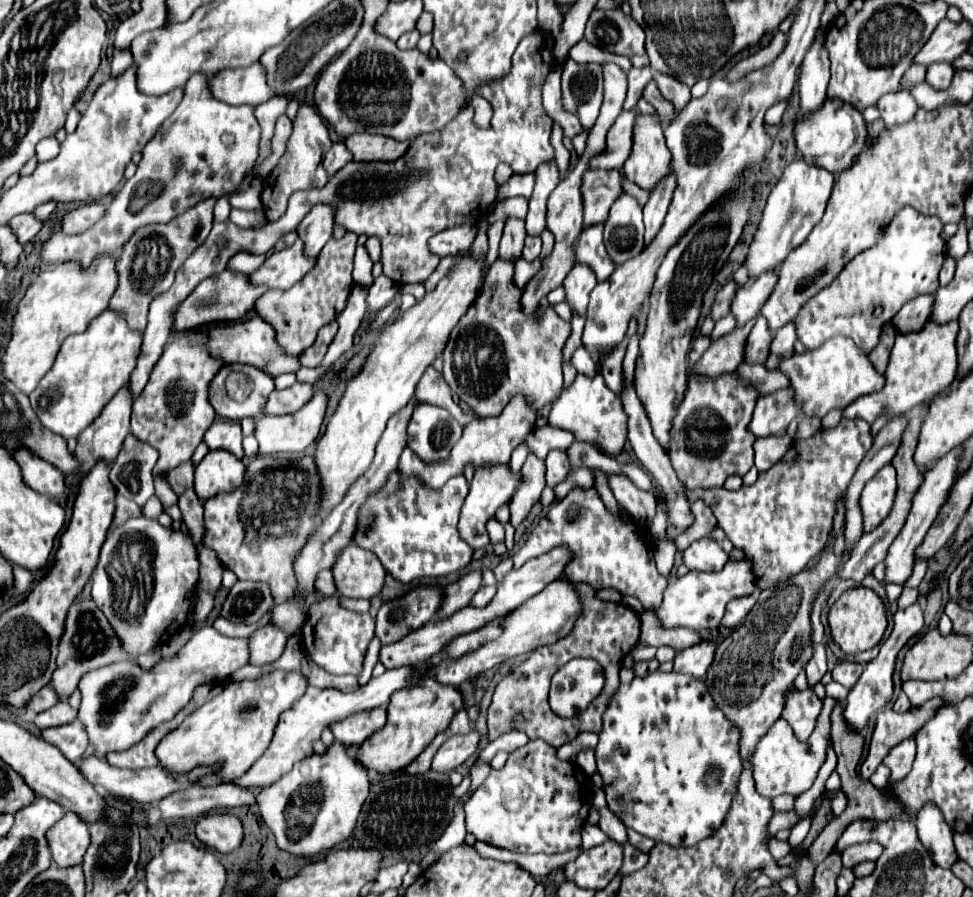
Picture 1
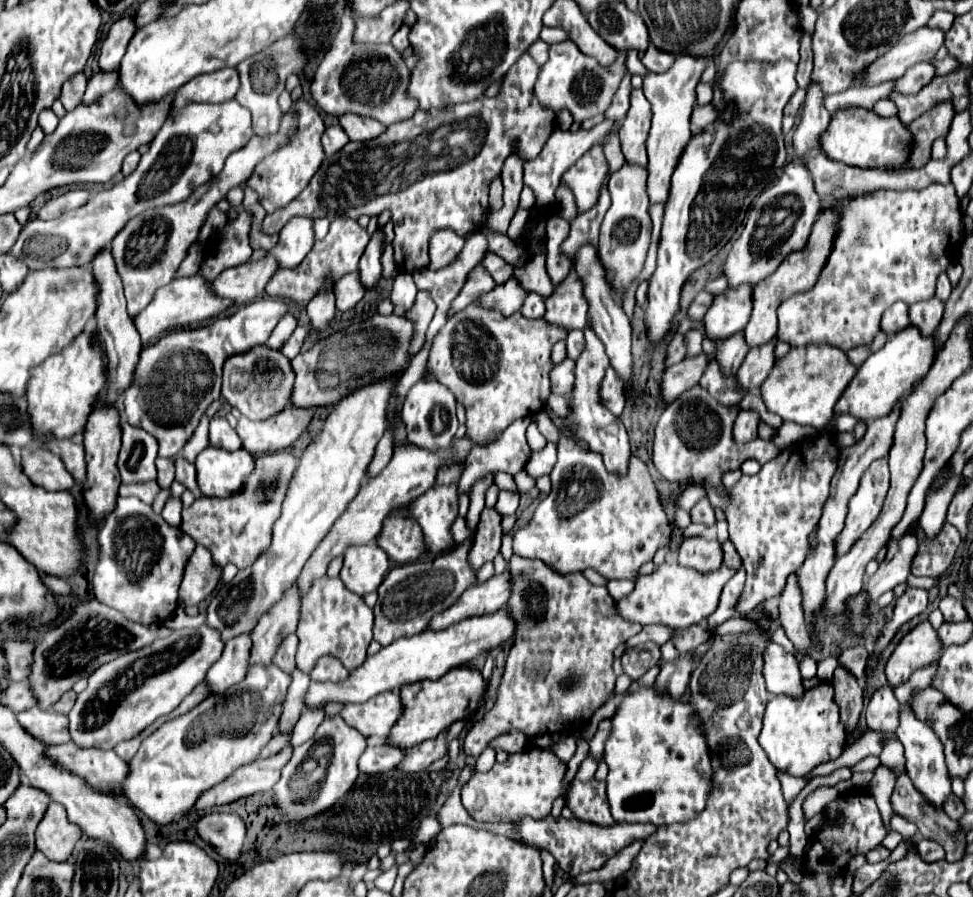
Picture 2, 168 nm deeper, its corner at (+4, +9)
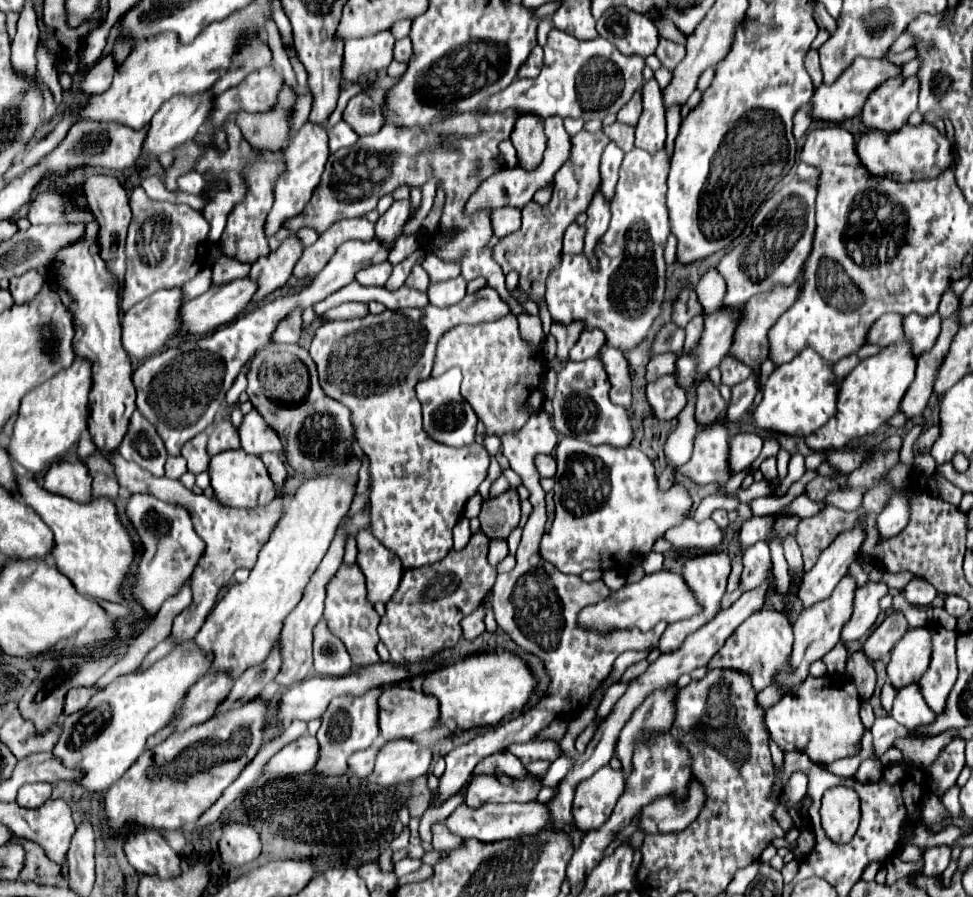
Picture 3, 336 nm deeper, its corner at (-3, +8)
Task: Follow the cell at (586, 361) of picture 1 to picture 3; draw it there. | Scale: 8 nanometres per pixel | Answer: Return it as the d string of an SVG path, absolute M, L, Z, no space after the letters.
M584 330L578 342L570 350L570 360L588 360L600 354L602 346L606 346L606 338L602 330Z

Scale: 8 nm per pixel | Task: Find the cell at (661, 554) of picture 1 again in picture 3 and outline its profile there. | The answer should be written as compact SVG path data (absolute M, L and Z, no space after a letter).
M650 552L648 558L644 558L642 568L646 570L646 574L652 574L652 572L662 570L662 564L664 564L664 554L660 554L660 552Z

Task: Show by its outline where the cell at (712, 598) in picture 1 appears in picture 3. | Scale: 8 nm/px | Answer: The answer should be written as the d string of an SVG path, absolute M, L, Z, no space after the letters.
M660 570L654 574L646 574L640 582L628 584L622 590L612 592L612 596L608 600L602 600L594 606L584 608L578 616L578 622L586 630L600 630L600 632L608 632L614 628L650 630L658 622L674 624L678 620L686 620L686 618L700 614L700 610L702 610L702 606L696 602L696 596L686 586L684 578L670 570Z

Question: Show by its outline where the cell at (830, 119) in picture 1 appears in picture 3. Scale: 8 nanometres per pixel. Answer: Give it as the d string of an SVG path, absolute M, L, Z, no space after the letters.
M926 122L918 126L904 124L892 134L884 134L884 130L868 130L856 138L856 154L872 176L892 178L898 182L936 178L940 172L950 168L956 158L952 154L952 142Z

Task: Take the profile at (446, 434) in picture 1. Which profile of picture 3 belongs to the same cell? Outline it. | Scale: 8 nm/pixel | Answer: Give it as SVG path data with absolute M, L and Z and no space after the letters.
M450 368L438 378L428 378L416 384L416 396L422 402L424 432L446 446L466 446L474 442L478 416L474 414L470 404L460 396L460 380L462 380L460 368Z

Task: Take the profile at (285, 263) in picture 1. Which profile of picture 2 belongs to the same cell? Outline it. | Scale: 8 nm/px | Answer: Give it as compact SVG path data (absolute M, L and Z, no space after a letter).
M273 257L229 267L211 283L211 291L217 297L233 301L233 305L249 303L265 291L267 281L273 277L277 269L279 267L277 261L273 261Z

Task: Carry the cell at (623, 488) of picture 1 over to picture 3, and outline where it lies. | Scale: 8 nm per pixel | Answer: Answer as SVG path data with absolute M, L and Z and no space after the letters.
M590 358L584 362L568 362L558 374L554 404L554 428L572 438L580 438L590 444L612 444L612 446L630 446L634 432L630 426L628 412L620 406L614 406L608 398L610 386L604 364L600 358Z

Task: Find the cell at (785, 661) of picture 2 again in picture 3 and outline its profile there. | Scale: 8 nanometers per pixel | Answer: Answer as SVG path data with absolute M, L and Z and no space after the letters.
M762 608L760 612L752 614L746 622L742 622L732 638L724 642L724 646L714 654L714 658L708 662L708 668L736 668L752 676L752 686L754 690L762 690L772 684L772 674L788 662L788 654L792 654L792 626L786 620L784 614L772 610L772 608Z

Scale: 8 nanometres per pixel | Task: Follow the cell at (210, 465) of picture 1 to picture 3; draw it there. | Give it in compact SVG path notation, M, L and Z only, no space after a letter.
M226 450L220 454L214 454L210 458L210 484L214 488L214 496L224 506L236 506L236 508L254 508L254 506L266 506L274 496L274 484L268 476L266 466L262 464L260 456L246 454L244 450Z

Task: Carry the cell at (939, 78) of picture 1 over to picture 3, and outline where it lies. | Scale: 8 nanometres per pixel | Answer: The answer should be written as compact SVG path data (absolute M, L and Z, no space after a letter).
M900 76L876 88L864 104L862 122L878 130L898 130L918 104L920 78Z

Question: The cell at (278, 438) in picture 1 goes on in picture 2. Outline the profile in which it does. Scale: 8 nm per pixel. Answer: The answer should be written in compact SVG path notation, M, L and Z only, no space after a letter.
M285 409L267 421L249 421L241 417L237 435L249 453L277 453L293 445L311 419L311 409Z

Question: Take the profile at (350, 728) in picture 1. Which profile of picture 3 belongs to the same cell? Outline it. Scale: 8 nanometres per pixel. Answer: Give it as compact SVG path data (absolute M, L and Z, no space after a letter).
M390 686L380 696L380 736L384 740L412 738L438 724L438 702L434 696L412 688Z

